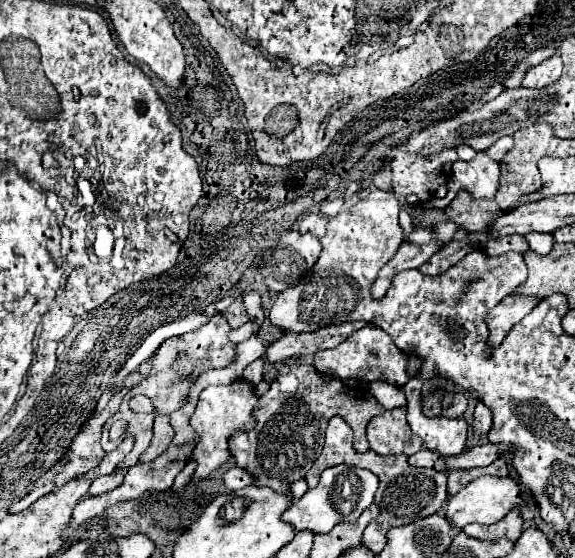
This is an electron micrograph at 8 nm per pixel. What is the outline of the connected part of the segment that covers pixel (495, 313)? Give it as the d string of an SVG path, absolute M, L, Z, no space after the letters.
M507 295L497 307L493 307L483 319L489 329L489 349L497 349L501 345L501 339L507 335L507 331L519 323L535 305L539 303L537 297L513 297Z

